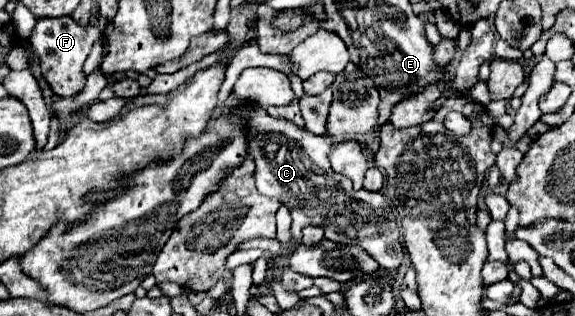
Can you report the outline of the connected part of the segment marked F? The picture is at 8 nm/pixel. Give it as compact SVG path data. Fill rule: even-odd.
M71 16L61 18L39 18L37 26L29 40L33 40L33 48L39 56L49 56L43 61L41 70L45 80L49 82L53 94L59 98L69 98L83 90L85 86L85 74L83 74L83 62L93 46L103 36L101 28L97 26L79 26Z

